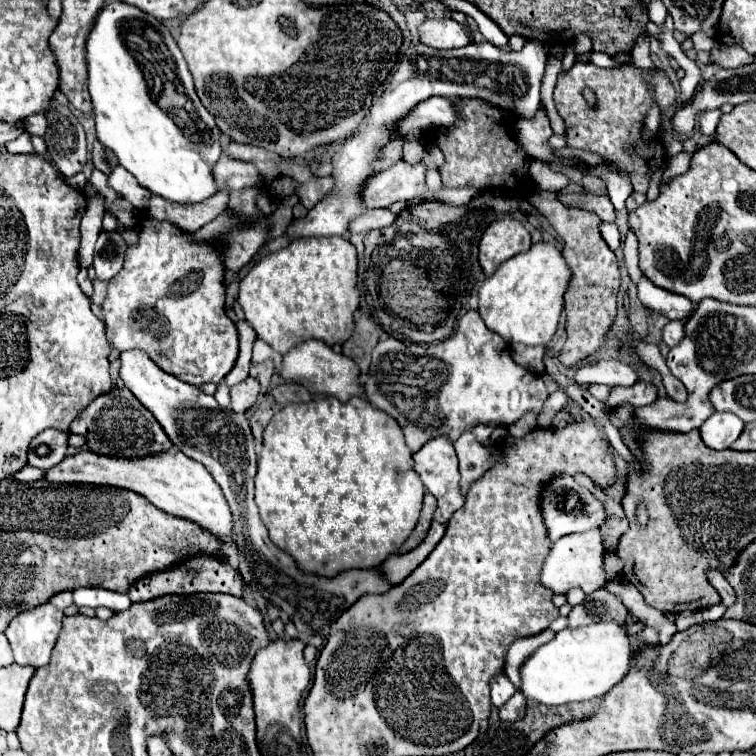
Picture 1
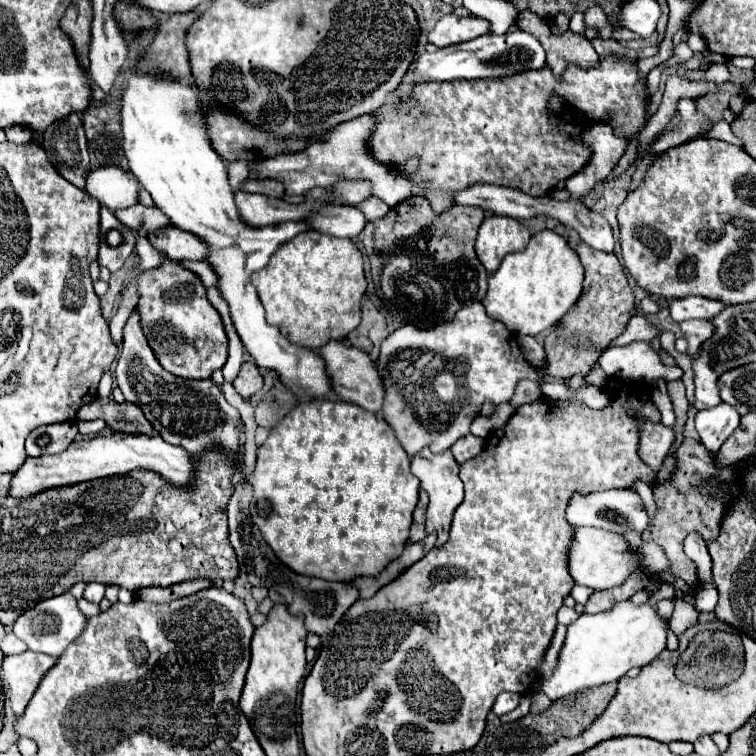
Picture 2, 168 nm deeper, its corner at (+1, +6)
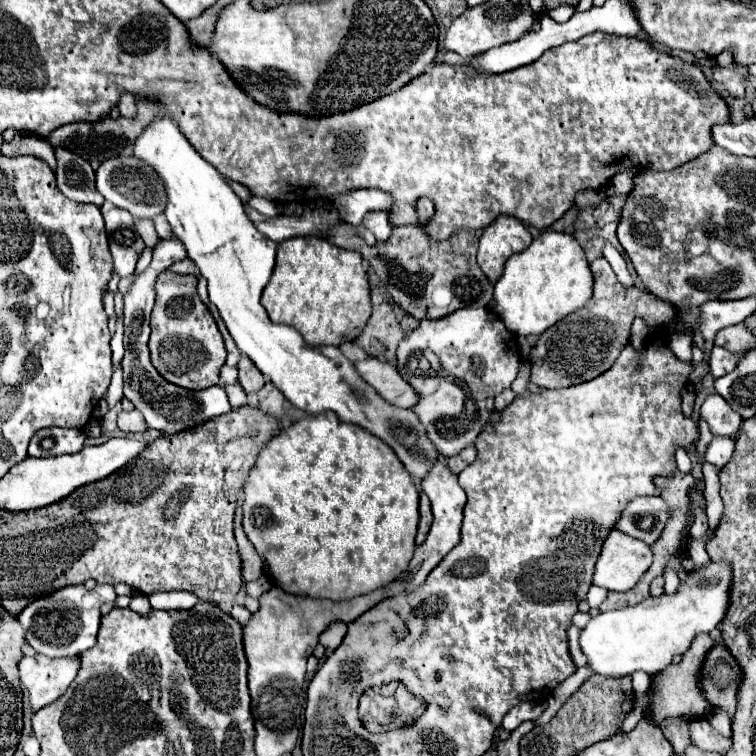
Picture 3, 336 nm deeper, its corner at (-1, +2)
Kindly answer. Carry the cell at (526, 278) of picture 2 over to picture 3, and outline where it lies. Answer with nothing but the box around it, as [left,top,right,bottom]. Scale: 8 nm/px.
[494,230,592,336]

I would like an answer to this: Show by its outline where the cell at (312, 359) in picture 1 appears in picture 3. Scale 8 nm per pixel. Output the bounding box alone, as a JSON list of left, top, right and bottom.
[356,358,418,408]

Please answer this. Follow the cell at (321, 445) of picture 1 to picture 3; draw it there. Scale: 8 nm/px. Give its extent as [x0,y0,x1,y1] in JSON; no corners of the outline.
[242,412,418,602]

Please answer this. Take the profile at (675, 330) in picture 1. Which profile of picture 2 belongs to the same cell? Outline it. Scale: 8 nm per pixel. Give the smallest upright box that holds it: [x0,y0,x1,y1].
[680,320,714,354]

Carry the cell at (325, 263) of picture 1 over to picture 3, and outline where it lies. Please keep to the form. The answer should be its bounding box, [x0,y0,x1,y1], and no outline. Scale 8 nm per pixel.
[262,236,372,346]

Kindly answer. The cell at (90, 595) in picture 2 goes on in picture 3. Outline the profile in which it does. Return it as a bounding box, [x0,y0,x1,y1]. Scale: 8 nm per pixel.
[18,584,116,658]

